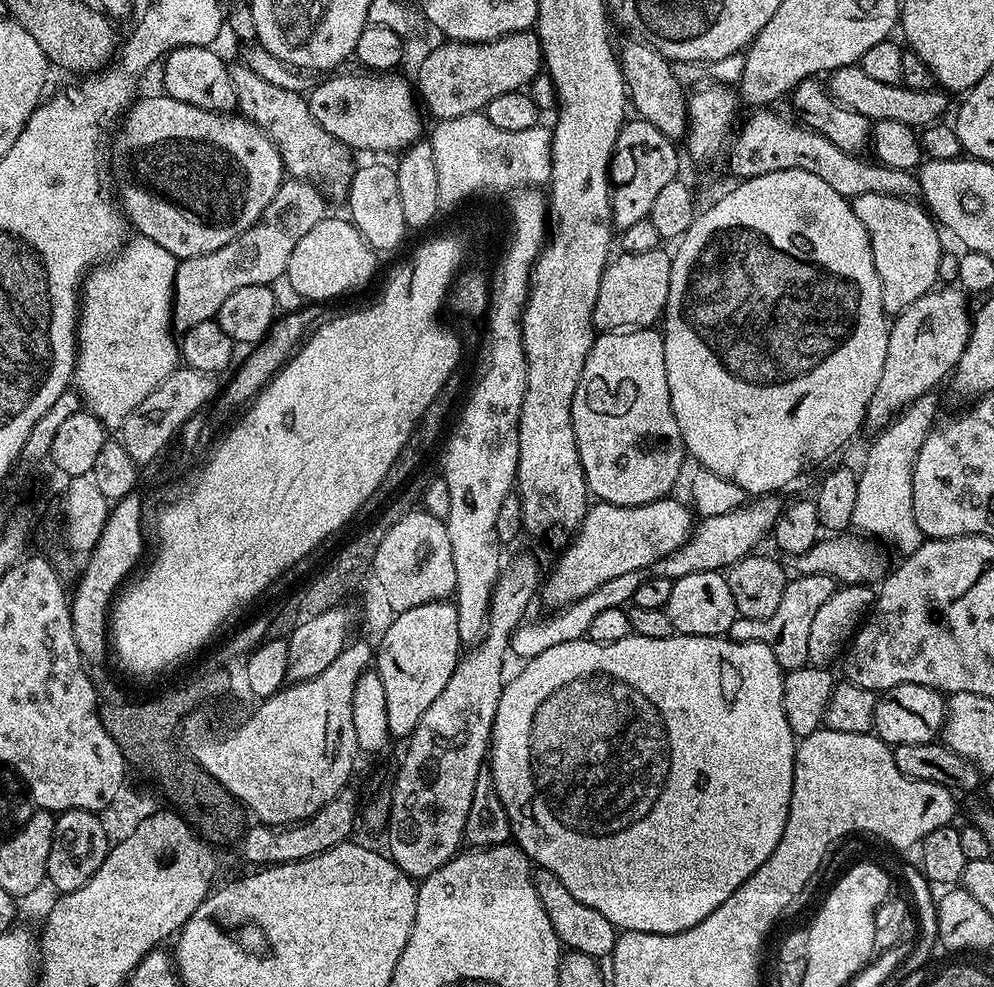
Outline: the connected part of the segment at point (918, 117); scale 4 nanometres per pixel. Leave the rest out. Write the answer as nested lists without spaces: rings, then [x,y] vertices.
[[[859,64],[842,66],[831,73],[827,77],[826,87],[839,104],[850,110],[858,110],[858,114],[866,114],[868,120],[902,122],[917,130],[923,130],[930,124],[943,121],[944,111],[947,110],[950,99],[949,93],[939,87],[930,90],[910,90],[901,83],[877,82],[874,78],[870,78],[870,74],[866,74],[866,70],[862,70]]]

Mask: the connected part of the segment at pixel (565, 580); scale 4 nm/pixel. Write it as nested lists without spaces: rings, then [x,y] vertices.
[[[672,499],[655,500],[642,506],[593,503],[571,537],[572,545],[561,556],[552,578],[543,583],[542,596],[544,592],[549,609],[565,608],[578,598],[586,598],[590,590],[598,590],[598,586],[610,582],[610,578],[644,572],[674,554],[692,535],[694,513],[683,499]]]

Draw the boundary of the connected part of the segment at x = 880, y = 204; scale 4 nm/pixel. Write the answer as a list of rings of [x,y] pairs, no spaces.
[[[858,194],[851,197],[850,203],[854,214],[858,214],[858,222],[862,222],[870,238],[874,270],[878,270],[882,286],[885,313],[899,314],[906,310],[906,306],[918,302],[922,294],[937,287],[940,279],[938,262],[942,251],[941,229],[923,203],[912,198],[903,200],[890,194]]]

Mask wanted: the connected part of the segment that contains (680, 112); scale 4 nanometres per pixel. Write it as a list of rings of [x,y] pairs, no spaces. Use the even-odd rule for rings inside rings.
[[[629,40],[619,49],[618,59],[623,70],[626,90],[631,107],[637,115],[658,130],[666,134],[674,142],[687,135],[688,103],[683,81],[674,76],[671,61],[665,59],[660,52],[641,40]]]

